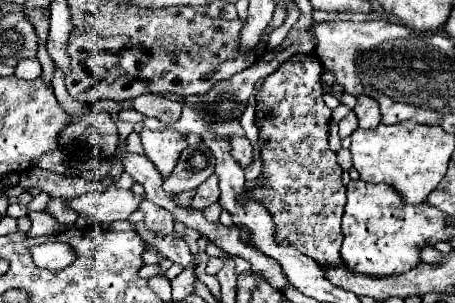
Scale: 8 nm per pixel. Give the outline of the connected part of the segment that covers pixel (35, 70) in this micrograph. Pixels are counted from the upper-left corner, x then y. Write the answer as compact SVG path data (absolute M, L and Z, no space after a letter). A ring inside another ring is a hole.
M30 58L30 60L22 60L16 66L16 76L24 78L24 80L34 80L42 74L42 66L38 62L38 58Z

